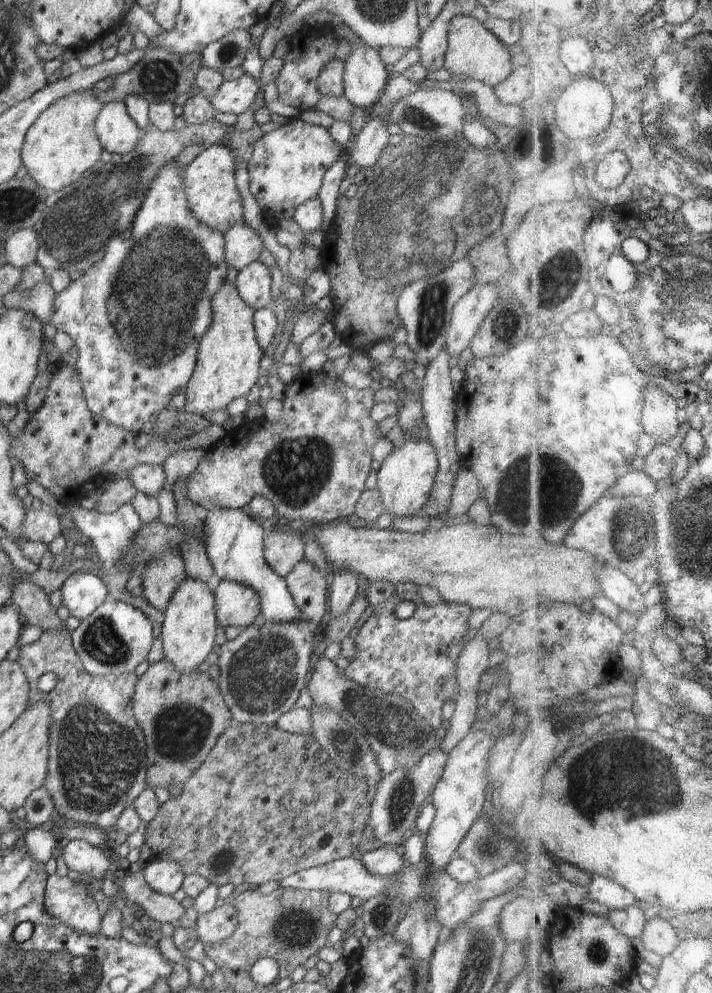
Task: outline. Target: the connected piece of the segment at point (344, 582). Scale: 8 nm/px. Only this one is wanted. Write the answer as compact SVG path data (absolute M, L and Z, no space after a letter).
M335 570L330 594L328 594L329 612L332 616L340 616L342 612L346 612L357 594L357 575L350 570Z

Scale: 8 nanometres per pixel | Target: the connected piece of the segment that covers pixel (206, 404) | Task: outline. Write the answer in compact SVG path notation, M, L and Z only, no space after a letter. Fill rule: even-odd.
M225 281L220 290L216 290L211 307L212 324L201 338L196 368L184 390L184 411L201 417L214 410L224 410L232 400L240 396L246 397L258 382L260 359L264 355L252 322L254 310L240 298L235 284Z

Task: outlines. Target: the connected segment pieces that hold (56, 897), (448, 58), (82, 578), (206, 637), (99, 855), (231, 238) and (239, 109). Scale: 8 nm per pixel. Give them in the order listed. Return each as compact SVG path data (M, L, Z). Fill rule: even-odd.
M58 874L47 876L44 906L49 915L58 918L80 934L101 934L102 915L88 888Z
M458 15L452 18L447 34L448 48L444 54L444 68L453 74L463 74L469 79L482 81L488 86L495 87L504 82L513 71L512 53L497 36L494 36L473 15Z
M77 571L70 574L61 586L62 605L83 621L88 618L102 603L110 599L110 593L103 583L92 572Z
M187 576L176 592L172 594L168 608L164 612L164 622L161 628L164 656L170 660L180 672L198 669L212 652L216 644L216 601L213 592L205 582Z
M82 839L63 842L60 845L64 862L70 870L80 872L90 881L100 879L109 868L109 853L92 846Z
M244 222L229 227L223 235L226 262L238 271L258 261L260 254L267 250L256 231Z
M245 73L240 78L225 80L209 101L216 111L239 117L253 105L258 91L259 83Z

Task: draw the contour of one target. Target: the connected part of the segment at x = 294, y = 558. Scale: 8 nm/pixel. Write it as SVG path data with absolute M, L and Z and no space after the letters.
M290 524L277 527L270 534L264 533L264 558L268 566L282 578L288 576L300 560L304 559L303 536L291 529Z

